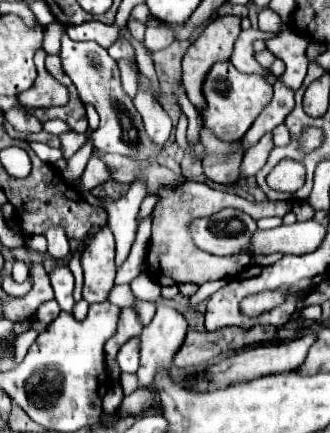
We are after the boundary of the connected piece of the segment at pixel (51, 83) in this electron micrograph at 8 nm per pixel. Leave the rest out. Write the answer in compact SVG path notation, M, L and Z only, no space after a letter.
M43 49L35 55L37 79L29 91L18 95L19 101L27 103L30 108L48 108L67 103L67 89L49 75L49 71L45 69L45 57L47 53Z

